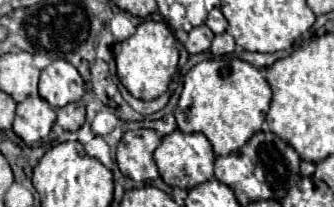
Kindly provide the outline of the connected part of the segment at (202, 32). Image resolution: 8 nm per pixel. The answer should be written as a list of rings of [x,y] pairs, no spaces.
[[[198,26],[198,28],[192,28],[188,32],[188,40],[186,40],[186,50],[188,54],[198,54],[198,52],[206,52],[210,48],[210,42],[212,42],[214,34],[208,26]]]

